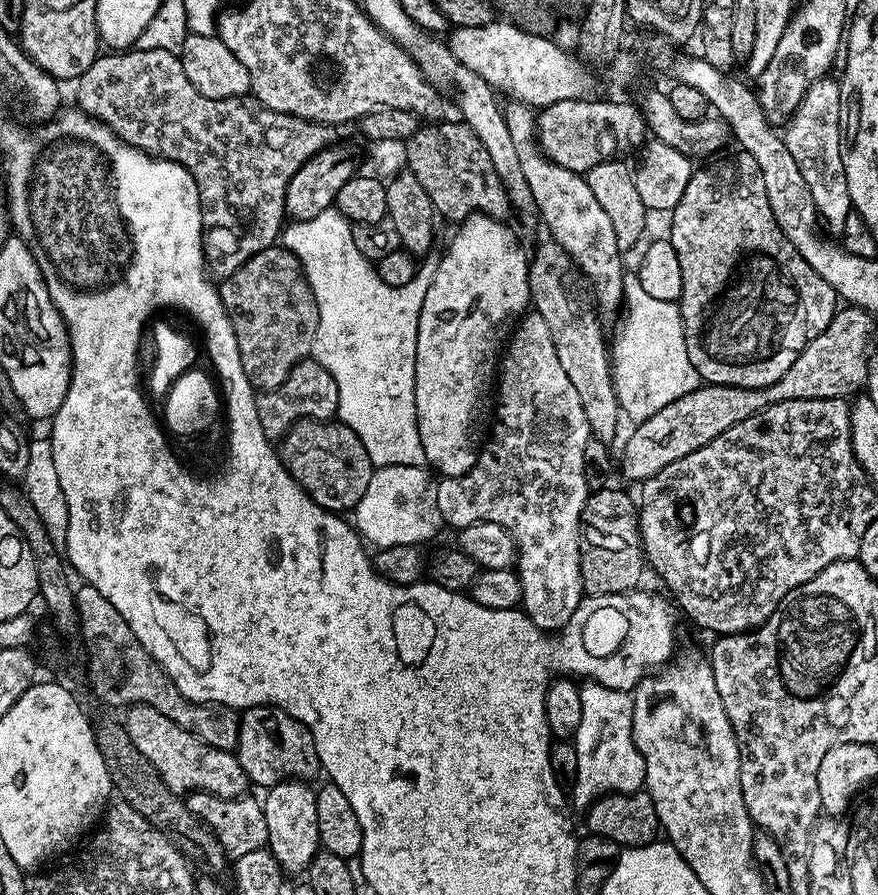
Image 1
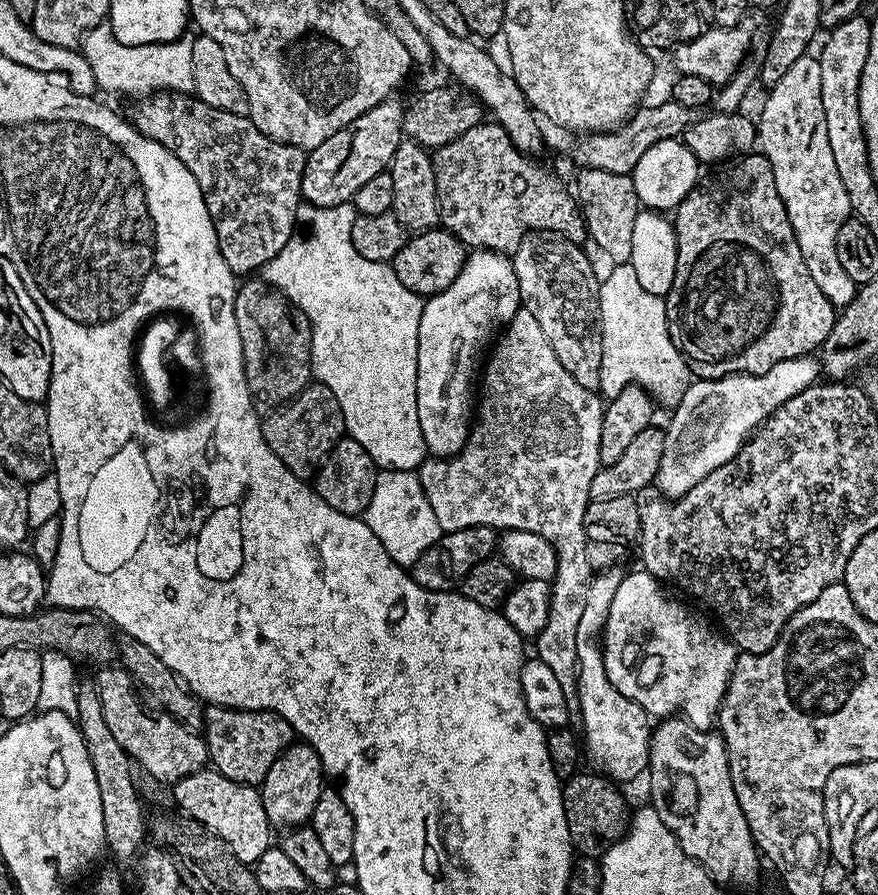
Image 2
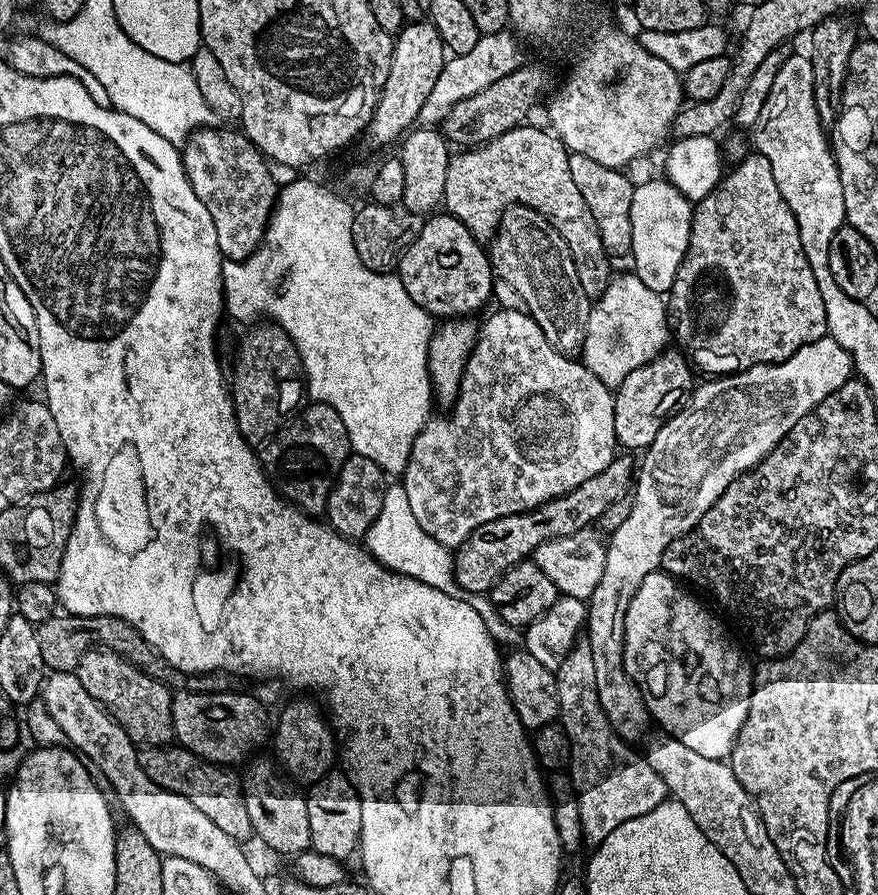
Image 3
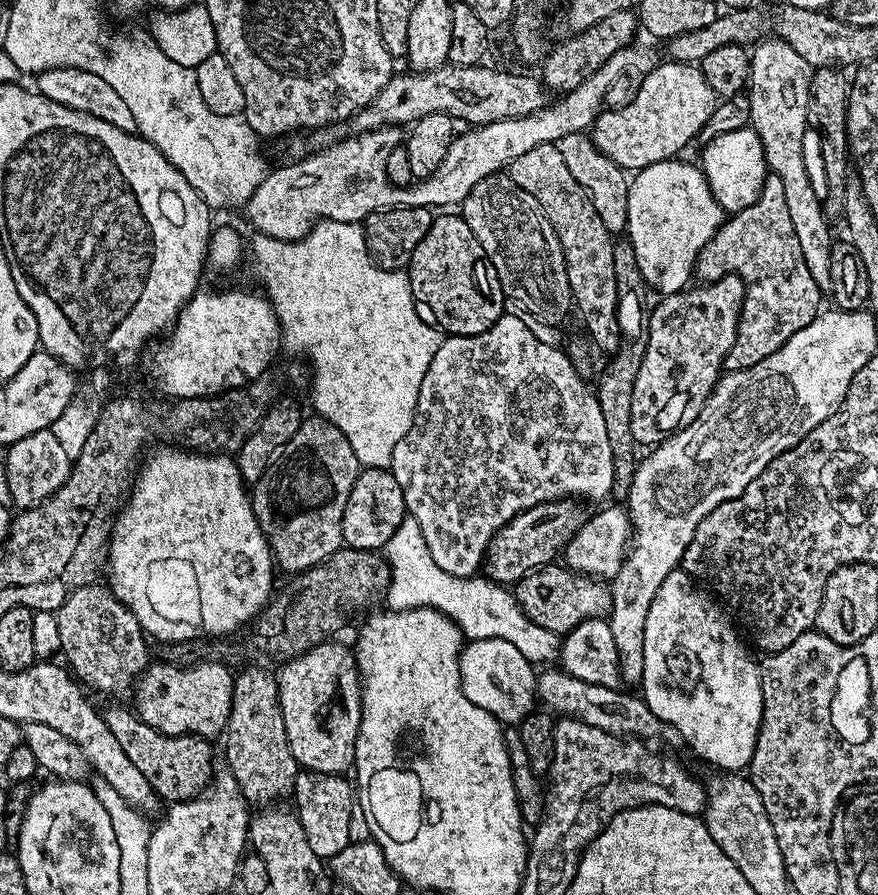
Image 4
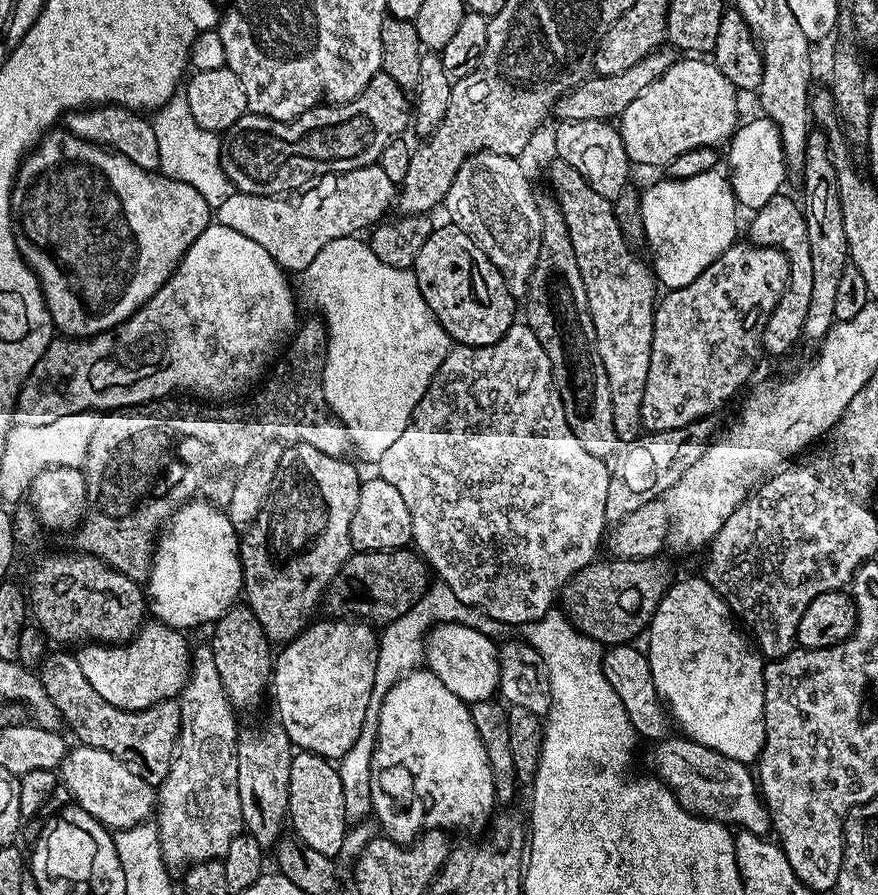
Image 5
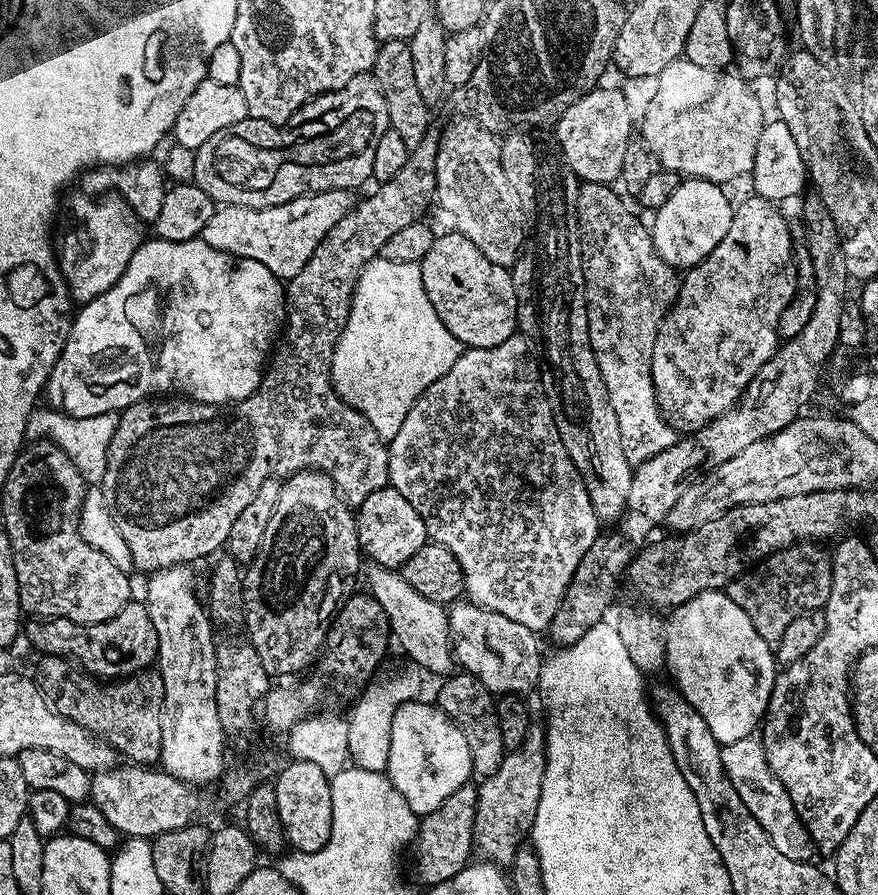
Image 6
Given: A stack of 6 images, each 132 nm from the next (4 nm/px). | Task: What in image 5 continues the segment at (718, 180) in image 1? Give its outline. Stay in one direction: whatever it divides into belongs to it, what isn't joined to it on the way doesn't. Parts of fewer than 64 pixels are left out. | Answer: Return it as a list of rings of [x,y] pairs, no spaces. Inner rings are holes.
[[[785,194],[770,198],[766,206],[762,206],[751,217],[752,225],[748,232],[751,243],[760,244],[764,248],[777,248],[788,260],[788,284],[784,288],[778,306],[770,314],[764,331],[763,351],[772,356],[780,356],[788,352],[796,343],[801,343],[806,322],[806,309],[810,306],[810,290],[814,283],[814,273],[810,262],[810,238],[806,238],[806,222],[799,203],[796,204]]]

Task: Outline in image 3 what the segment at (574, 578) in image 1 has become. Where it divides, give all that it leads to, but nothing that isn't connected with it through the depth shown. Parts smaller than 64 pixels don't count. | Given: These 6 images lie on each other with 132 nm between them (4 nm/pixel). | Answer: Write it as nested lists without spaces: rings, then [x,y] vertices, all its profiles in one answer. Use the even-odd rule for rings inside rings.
[[[504,308],[496,312],[485,324],[478,328],[476,344],[468,355],[464,377],[460,383],[460,393],[456,403],[451,405],[448,420],[439,414],[433,415],[424,424],[424,429],[414,438],[408,461],[402,473],[402,483],[406,490],[406,499],[410,502],[410,510],[414,510],[414,518],[418,518],[418,526],[430,534],[442,547],[455,550],[482,522],[490,522],[494,518],[502,518],[519,512],[531,512],[555,496],[565,496],[574,486],[586,482],[586,478],[594,478],[606,470],[614,453],[617,451],[616,435],[614,434],[614,402],[616,397],[613,389],[608,388],[579,359],[559,352],[542,334],[538,322],[534,322],[527,311],[516,308]],[[577,642],[566,658],[554,669],[558,686],[558,722],[570,738],[570,762],[566,772],[572,781],[572,790],[578,802],[580,829],[584,831],[583,843],[589,846],[601,844],[622,822],[638,818],[669,799],[666,782],[654,772],[644,754],[635,752],[633,745],[612,729],[602,706],[598,702],[598,686],[594,682],[594,654],[590,654],[587,642]]]

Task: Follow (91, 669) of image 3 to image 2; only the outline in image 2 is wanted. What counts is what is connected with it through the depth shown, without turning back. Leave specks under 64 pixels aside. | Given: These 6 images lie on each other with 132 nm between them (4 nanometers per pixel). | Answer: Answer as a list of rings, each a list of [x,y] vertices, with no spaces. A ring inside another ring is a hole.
[[[104,666],[97,672],[100,673],[94,677],[94,683],[96,692],[102,698],[106,726],[110,726],[118,746],[122,746],[122,750],[126,750],[139,767],[141,764],[154,779],[171,786],[177,780],[201,771],[209,763],[208,743],[203,735],[178,723],[163,708],[145,699],[138,691],[136,681],[123,666]]]

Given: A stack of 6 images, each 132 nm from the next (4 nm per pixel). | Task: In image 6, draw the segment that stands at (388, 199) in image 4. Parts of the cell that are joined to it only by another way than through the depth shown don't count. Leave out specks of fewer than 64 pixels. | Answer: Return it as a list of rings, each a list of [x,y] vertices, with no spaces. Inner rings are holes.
[[[331,188],[325,192],[313,192],[306,196],[295,196],[290,202],[286,202],[282,206],[270,206],[269,208],[247,208],[246,206],[230,206],[229,204],[221,204],[217,207],[214,214],[210,214],[210,222],[206,222],[206,226],[202,226],[199,239],[206,242],[206,246],[214,246],[214,250],[222,250],[231,256],[241,256],[242,258],[254,258],[254,262],[262,262],[262,266],[266,266],[266,270],[270,270],[282,282],[290,281],[294,278],[294,274],[298,274],[298,270],[302,270],[302,266],[306,266],[306,262],[310,258],[310,254],[314,254],[314,250],[322,242],[322,238],[326,238],[326,234],[330,230],[334,230],[334,226],[338,226],[338,222],[342,222],[342,218],[354,207],[353,193],[343,188]]]

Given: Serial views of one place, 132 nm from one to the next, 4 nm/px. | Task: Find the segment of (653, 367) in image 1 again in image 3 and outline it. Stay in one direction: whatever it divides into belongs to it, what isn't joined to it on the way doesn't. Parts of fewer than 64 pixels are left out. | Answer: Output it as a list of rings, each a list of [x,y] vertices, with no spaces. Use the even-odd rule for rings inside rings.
[[[616,274],[588,309],[582,362],[605,386],[615,390],[630,370],[638,370],[638,366],[646,366],[661,355],[667,340],[670,340],[670,325],[665,297],[650,290],[635,274]]]

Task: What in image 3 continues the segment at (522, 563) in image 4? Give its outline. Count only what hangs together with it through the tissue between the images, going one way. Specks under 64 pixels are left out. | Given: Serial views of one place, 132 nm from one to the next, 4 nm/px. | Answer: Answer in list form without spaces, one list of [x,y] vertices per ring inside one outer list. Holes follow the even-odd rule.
[[[613,455],[602,474],[586,478],[586,482],[574,486],[574,490],[570,490],[565,496],[555,496],[540,507],[533,508],[531,512],[519,512],[482,522],[482,526],[475,528],[460,543],[460,547],[455,549],[452,576],[456,580],[457,589],[468,594],[488,594],[501,576],[520,561],[529,559],[542,542],[550,542],[550,538],[574,534],[578,530],[595,525],[600,516],[606,514],[606,506],[629,495],[633,487],[634,460],[632,464],[628,456],[631,455]]]

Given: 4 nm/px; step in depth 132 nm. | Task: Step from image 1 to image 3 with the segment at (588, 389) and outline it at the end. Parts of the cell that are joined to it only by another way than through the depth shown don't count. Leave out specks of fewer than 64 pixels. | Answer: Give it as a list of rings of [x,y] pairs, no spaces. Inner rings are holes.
[[[511,204],[500,216],[500,225],[490,241],[490,259],[493,273],[520,295],[519,303],[532,320],[538,322],[548,341],[559,352],[579,353],[584,347],[590,297],[578,286],[576,263],[550,221],[533,208]]]

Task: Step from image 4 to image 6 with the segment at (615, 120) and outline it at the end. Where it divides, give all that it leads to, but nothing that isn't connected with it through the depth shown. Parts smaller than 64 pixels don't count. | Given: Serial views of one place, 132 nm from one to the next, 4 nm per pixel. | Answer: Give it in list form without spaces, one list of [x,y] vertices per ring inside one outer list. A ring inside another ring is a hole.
[[[681,58],[670,62],[670,66],[666,66],[666,70],[655,77],[654,84],[656,89],[644,108],[644,117],[638,120],[638,136],[651,150],[661,169],[677,172],[684,178],[710,180],[721,186],[727,185],[727,180],[747,177],[751,173],[766,116],[759,98],[752,93],[753,85],[749,81],[731,71],[706,70]]]

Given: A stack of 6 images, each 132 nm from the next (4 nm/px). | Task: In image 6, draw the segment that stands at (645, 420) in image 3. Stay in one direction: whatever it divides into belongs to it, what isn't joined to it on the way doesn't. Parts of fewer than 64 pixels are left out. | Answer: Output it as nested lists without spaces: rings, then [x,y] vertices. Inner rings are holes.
[[[748,194],[732,209],[730,227],[702,262],[683,273],[672,309],[664,316],[654,342],[652,377],[660,413],[684,434],[697,432],[714,418],[740,403],[746,386],[762,370],[778,347],[778,318],[796,297],[796,258],[792,246],[793,225],[773,201]]]

